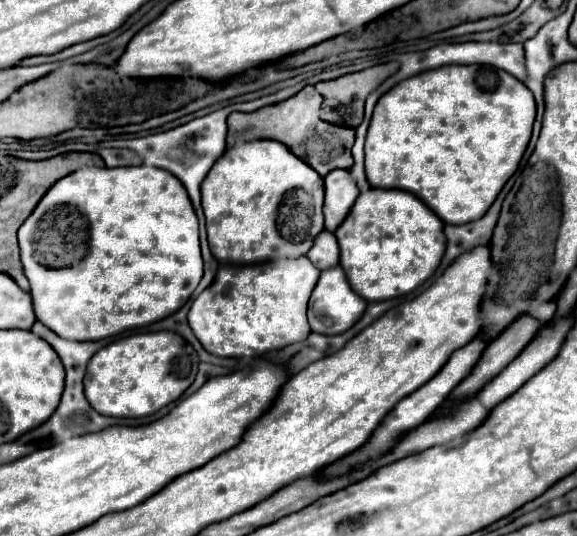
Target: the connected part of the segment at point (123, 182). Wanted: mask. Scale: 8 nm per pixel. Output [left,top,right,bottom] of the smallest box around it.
[19,165,203,341]

